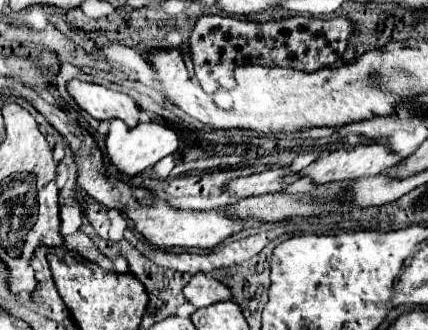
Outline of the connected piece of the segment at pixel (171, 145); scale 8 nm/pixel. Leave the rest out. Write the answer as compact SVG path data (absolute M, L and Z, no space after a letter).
M121 119L109 121L109 135L107 135L107 155L111 163L125 175L133 177L143 173L147 167L153 167L163 157L175 153L179 147L179 137L171 127L165 127L161 123L139 123L137 127L127 127Z

